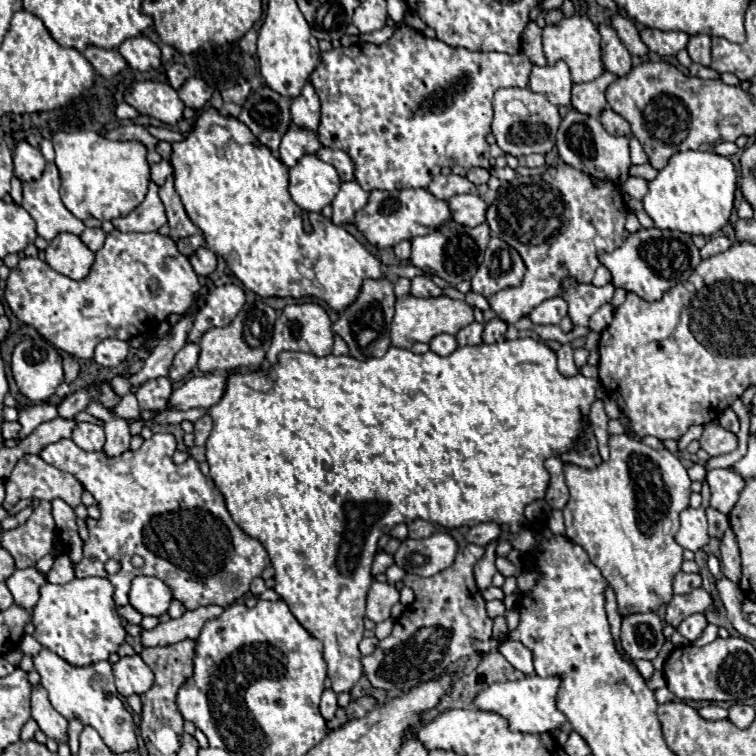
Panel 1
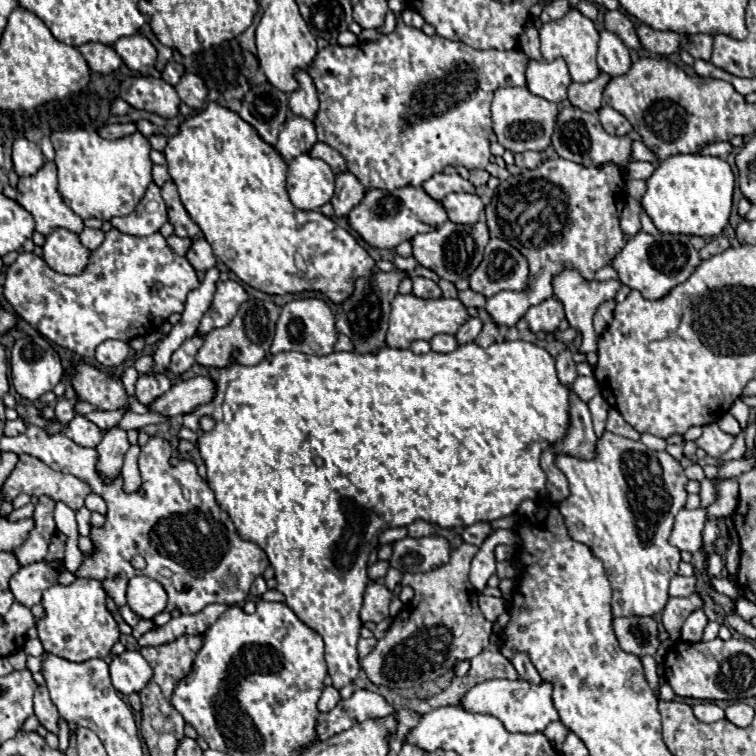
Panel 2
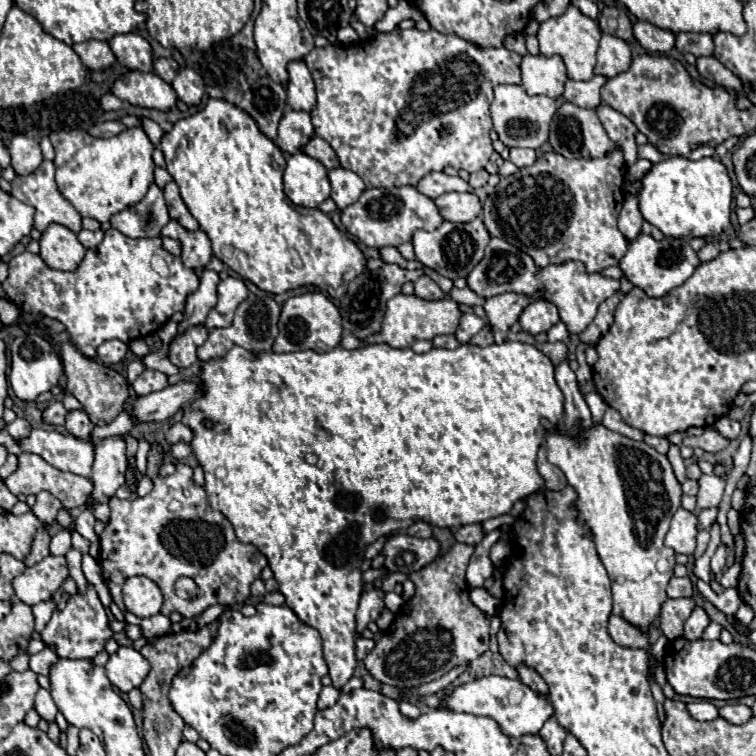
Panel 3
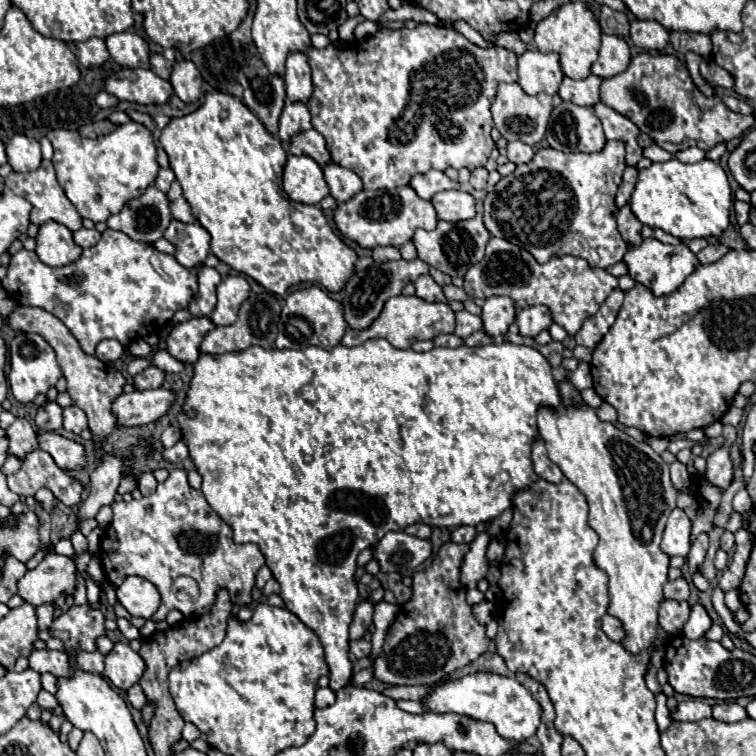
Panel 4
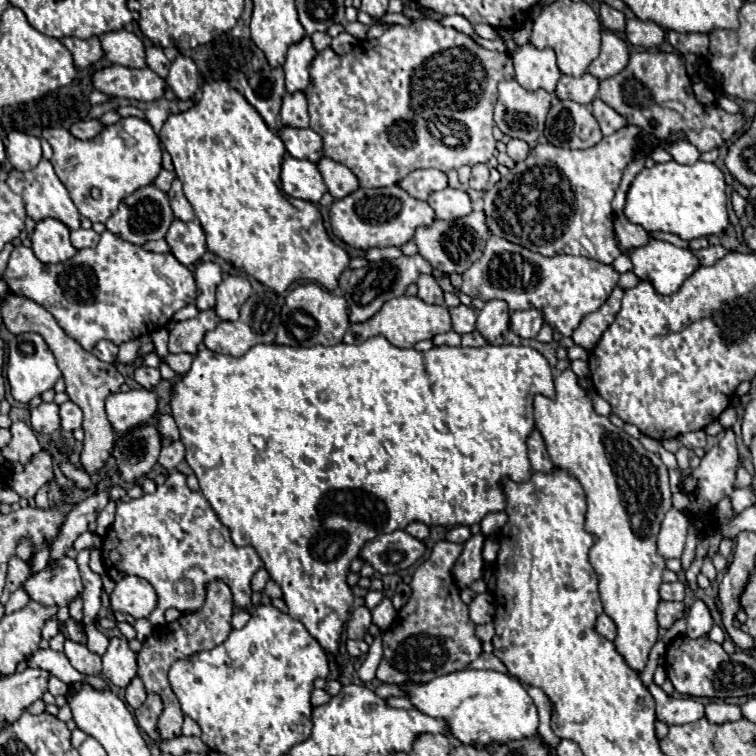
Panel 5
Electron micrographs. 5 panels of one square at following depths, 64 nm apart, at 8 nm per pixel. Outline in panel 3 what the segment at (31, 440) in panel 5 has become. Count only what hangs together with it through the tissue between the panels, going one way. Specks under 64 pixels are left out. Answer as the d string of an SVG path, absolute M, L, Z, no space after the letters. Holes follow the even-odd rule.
M16 418L14 422L10 422L10 424L6 426L6 430L8 430L8 434L10 434L12 438L24 438L24 436L28 436L28 432L30 432L30 424L28 424L24 418Z

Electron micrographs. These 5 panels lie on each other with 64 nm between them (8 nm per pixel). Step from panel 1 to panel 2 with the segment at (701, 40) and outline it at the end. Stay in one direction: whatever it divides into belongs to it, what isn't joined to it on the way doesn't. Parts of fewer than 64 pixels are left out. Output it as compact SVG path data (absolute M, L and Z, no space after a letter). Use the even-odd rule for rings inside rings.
M708 34L686 36L684 48L688 50L688 54L690 54L694 60L710 60L710 52L712 52L712 36L708 36Z

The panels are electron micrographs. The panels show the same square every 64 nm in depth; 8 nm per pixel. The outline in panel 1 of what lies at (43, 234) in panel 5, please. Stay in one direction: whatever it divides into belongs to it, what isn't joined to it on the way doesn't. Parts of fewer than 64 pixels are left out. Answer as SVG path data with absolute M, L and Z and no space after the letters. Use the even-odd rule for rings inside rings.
M58 234L50 246L46 248L46 262L60 274L72 278L72 280L84 280L84 276L88 276L92 264L94 264L94 252L90 248L84 248L84 242L74 236L74 234Z

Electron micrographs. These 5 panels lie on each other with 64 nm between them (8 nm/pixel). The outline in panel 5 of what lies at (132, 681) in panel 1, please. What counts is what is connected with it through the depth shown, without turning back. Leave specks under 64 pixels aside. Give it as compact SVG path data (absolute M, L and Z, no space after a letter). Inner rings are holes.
M112 638L106 654L102 656L102 676L118 688L126 688L138 674L136 654L130 650L126 638Z

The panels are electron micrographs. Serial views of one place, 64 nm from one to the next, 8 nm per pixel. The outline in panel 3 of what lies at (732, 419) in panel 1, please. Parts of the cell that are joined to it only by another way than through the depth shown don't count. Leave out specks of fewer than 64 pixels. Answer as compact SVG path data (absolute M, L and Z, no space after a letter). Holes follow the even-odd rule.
M722 416L718 422L716 422L716 428L720 434L724 434L726 438L736 438L740 434L740 422L738 420L732 420L728 416Z

